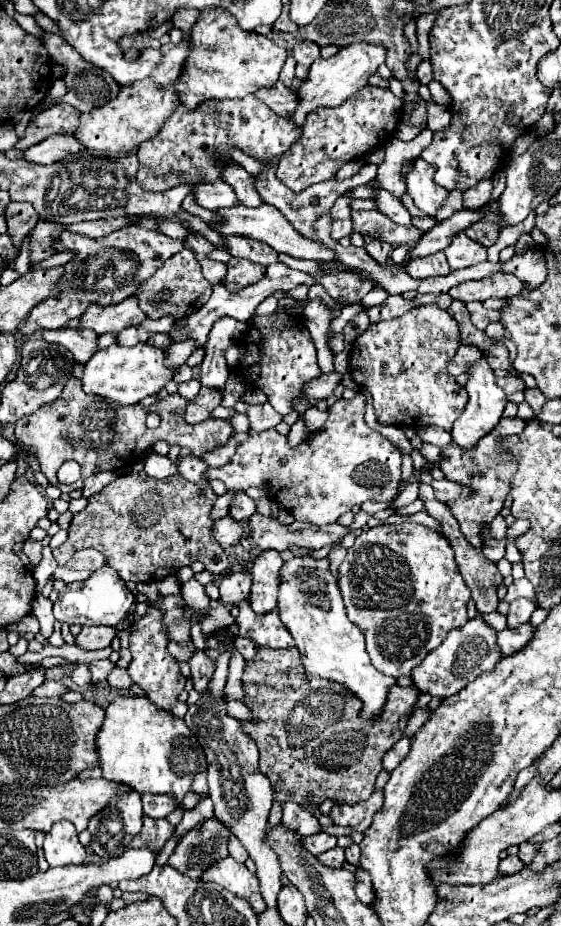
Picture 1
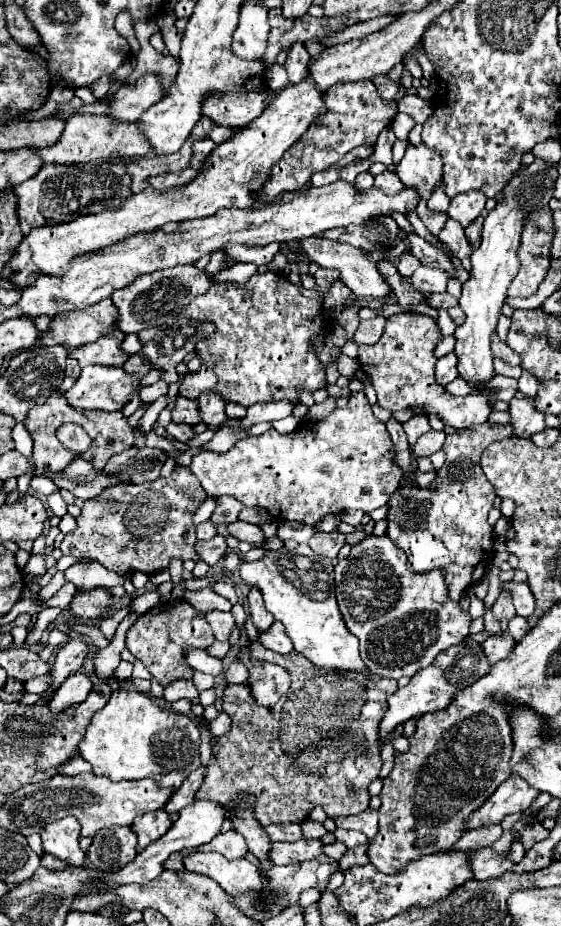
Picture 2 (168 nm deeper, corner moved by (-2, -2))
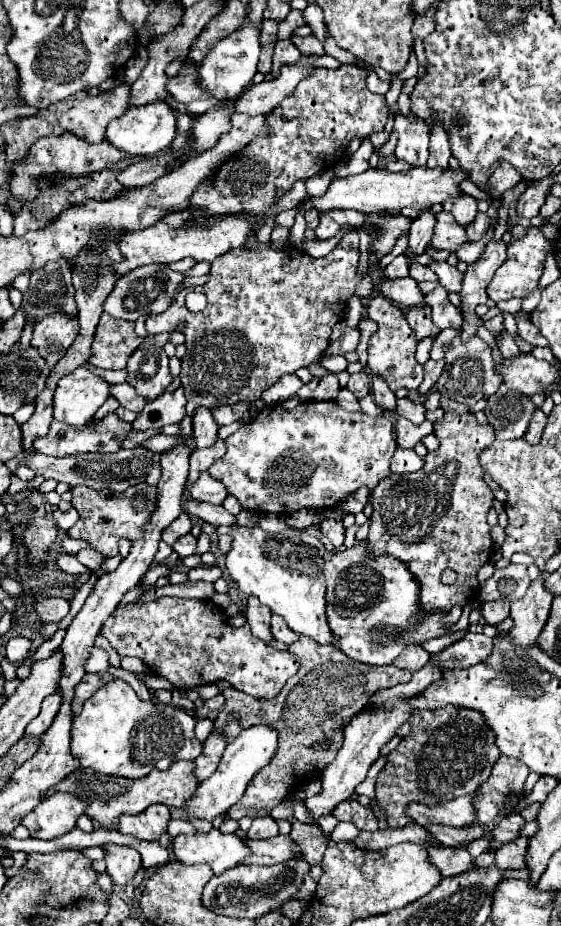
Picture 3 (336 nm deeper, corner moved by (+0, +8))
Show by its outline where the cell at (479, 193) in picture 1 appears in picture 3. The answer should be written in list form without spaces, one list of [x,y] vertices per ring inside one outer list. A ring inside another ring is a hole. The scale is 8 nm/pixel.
[[[461,194],[461,196],[451,196],[449,200],[443,202],[443,210],[453,214],[453,218],[465,226],[469,222],[475,220],[477,216],[477,200],[469,194]]]

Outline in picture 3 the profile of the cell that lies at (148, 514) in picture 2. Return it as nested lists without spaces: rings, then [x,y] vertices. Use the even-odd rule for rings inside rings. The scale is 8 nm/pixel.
[[[147,482],[129,486],[125,492],[111,492],[111,490],[93,490],[93,488],[75,488],[73,490],[73,508],[79,512],[79,520],[73,528],[67,530],[71,538],[87,542],[93,550],[101,552],[103,556],[117,556],[119,554],[119,540],[129,538],[139,540],[143,538],[143,526],[151,520],[151,514],[157,508],[157,488],[149,486]]]

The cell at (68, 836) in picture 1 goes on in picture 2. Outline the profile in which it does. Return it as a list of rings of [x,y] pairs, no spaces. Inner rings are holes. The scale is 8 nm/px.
[[[75,816],[53,820],[39,830],[43,840],[43,850],[73,866],[83,866],[85,852],[79,848],[79,832],[81,826]]]

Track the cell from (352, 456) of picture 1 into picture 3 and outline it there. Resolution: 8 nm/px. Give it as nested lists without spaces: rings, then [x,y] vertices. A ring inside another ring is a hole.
[[[329,400],[329,402],[303,402],[295,410],[285,410],[279,404],[269,404],[263,410],[259,410],[259,414],[247,426],[239,428],[235,434],[231,434],[225,440],[225,444],[227,444],[227,454],[209,466],[209,470],[207,470],[209,476],[223,482],[225,488],[229,490],[229,494],[233,494],[239,500],[241,508],[255,510],[255,512],[273,512],[273,514],[287,514],[287,512],[295,512],[295,510],[301,510],[301,508],[319,508],[319,510],[333,508],[341,498],[353,494],[361,486],[365,486],[365,488],[369,488],[373,492],[373,488],[383,478],[387,478],[391,474],[391,458],[393,458],[393,452],[397,450],[397,440],[395,440],[395,434],[393,434],[393,422],[385,414],[369,416],[369,414],[365,414],[361,410],[359,412],[349,412],[349,410],[341,408],[333,400]]]

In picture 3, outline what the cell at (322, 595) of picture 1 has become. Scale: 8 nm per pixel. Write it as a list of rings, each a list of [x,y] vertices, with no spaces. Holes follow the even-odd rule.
[[[239,526],[233,532],[233,546],[225,556],[225,566],[229,576],[245,594],[257,596],[261,604],[269,606],[273,614],[281,616],[295,634],[329,646],[339,640],[327,622],[327,584],[323,576],[325,560],[315,546],[273,536],[259,526],[251,530]]]

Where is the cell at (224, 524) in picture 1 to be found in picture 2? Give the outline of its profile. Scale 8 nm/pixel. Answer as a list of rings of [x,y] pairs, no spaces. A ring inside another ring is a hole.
[[[215,536],[209,542],[197,540],[195,542],[195,552],[199,554],[201,560],[205,560],[209,566],[213,566],[213,564],[217,564],[225,556],[225,546],[227,546],[225,538],[223,536]]]

